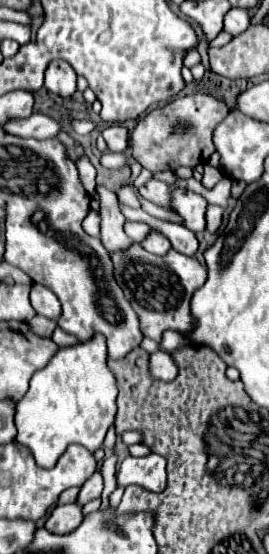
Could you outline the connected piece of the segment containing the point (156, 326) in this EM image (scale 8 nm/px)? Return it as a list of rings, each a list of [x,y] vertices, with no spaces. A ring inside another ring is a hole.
[[[139,243],[123,251],[111,251],[111,261],[115,267],[115,281],[123,289],[127,301],[135,309],[141,325],[141,333],[151,337],[153,341],[161,341],[161,333],[167,329],[173,331],[187,331],[191,329],[191,315],[189,315],[189,301],[193,293],[203,285],[207,277],[207,269],[195,259],[177,253],[171,249],[167,255],[159,257],[141,249]]]

